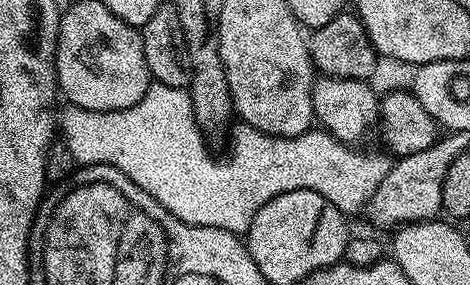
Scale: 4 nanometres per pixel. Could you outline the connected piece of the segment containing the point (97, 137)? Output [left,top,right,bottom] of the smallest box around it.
[59,82,391,237]

